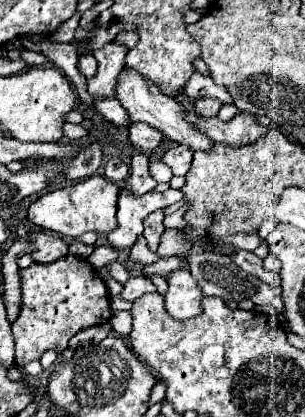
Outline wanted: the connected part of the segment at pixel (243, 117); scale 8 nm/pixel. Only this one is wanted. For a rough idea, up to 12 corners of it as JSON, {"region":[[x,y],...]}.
{"region":[[180,94],[188,120],[212,142],[244,146],[266,132],[248,112],[232,120],[198,118],[194,100]]}

